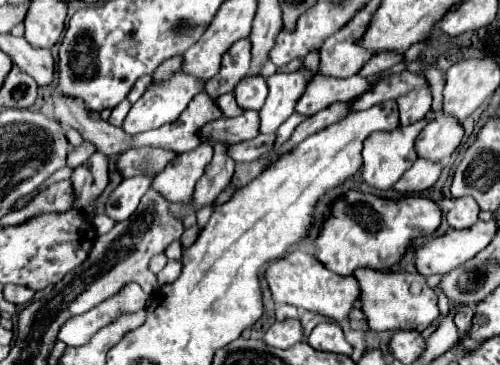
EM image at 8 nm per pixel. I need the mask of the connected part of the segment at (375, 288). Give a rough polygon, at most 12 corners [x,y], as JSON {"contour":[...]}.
{"contour":[[356,270],[370,330],[424,332],[440,316],[422,274]]}

